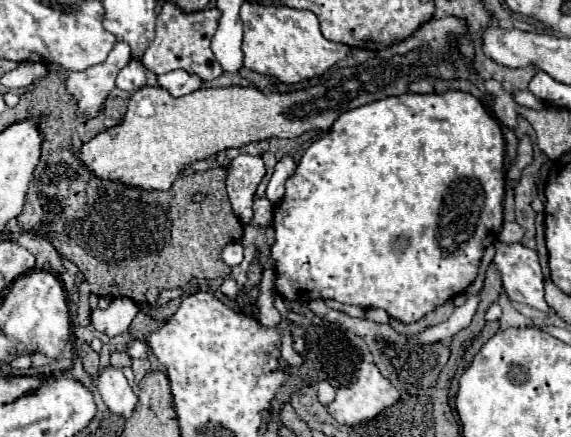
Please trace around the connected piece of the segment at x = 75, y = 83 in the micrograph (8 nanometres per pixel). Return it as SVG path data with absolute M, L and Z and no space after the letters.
M118 42L102 64L90 66L86 72L66 72L64 68L48 68L50 72L62 72L66 76L66 88L78 100L80 110L88 118L96 116L106 96L114 90L118 72L130 62L130 46Z

